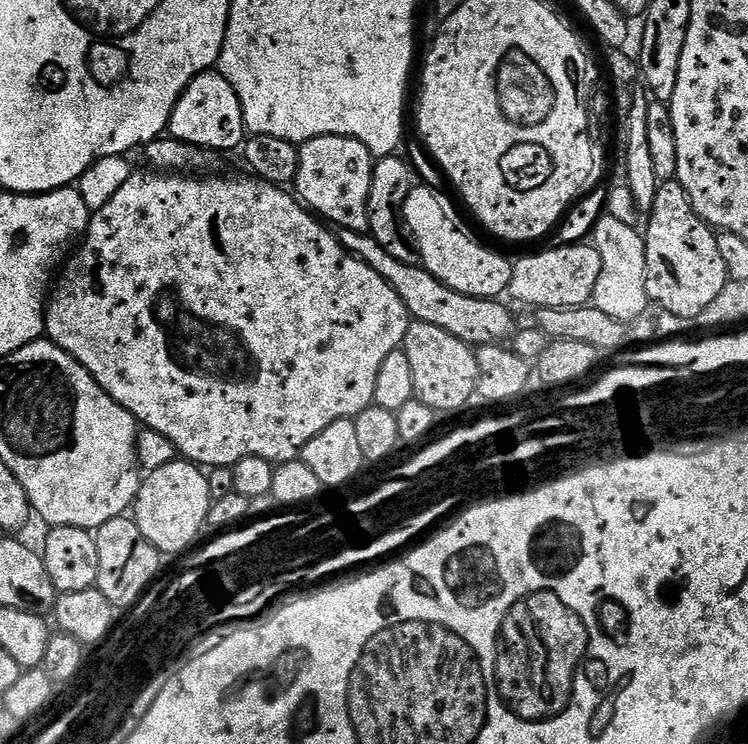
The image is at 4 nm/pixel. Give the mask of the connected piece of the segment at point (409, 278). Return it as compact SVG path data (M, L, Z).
M342 228L339 229L338 239L340 245L351 256L366 262L366 266L370 266L370 270L374 270L374 274L381 276L390 286L390 290L394 290L394 294L398 294L398 298L402 298L412 320L421 320L430 326L438 326L438 330L446 330L446 334L454 334L454 338L473 346L496 346L507 341L513 335L514 329L517 327L516 320L512 317L511 310L506 305L500 304L504 302L499 299L483 300L477 296L467 296L443 284L437 276L428 272L427 267L420 264L398 262L398 258L390 258L390 254L386 254L386 250L382 250L382 246L378 246L378 242L368 232L355 232Z

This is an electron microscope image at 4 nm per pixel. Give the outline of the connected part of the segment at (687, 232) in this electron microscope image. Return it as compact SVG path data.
M665 180L660 185L658 194L654 194L654 206L647 213L648 229L642 235L646 246L646 294L657 309L664 309L680 319L695 321L706 306L722 293L722 288L729 282L726 262L718 250L716 232L694 210L686 190L679 180Z

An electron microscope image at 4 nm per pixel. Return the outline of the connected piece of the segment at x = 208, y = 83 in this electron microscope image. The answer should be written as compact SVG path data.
M209 70L195 76L178 98L168 123L167 135L174 140L181 140L199 148L227 154L241 147L246 140L242 102L230 82L219 70Z

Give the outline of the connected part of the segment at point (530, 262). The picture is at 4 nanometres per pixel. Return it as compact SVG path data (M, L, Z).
M588 242L555 247L549 252L524 256L513 263L508 292L518 303L533 304L533 309L539 310L582 308L591 301L598 274L602 274L602 258L598 258L598 250Z

